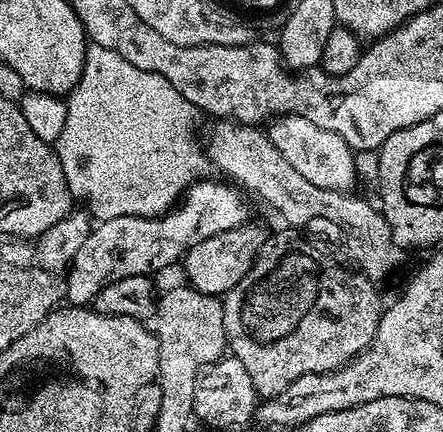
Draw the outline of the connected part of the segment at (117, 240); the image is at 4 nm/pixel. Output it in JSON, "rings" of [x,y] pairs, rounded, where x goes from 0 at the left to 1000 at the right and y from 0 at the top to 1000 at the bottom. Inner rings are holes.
{"rings":[[[451,414],[422,435],[409,463],[377,486],[363,502],[266,502],[221,514],[208,528],[201,553],[183,563],[160,620],[147,634],[147,697],[160,711],[196,711],[212,699],[217,683],[246,655],[264,655],[264,646],[291,646],[300,637],[321,641],[348,634],[348,623],[368,623],[375,613],[402,606],[454,553],[472,553],[472,544],[499,544],[499,535],[517,535],[537,521],[560,519],[555,454],[537,456],[533,440],[501,417]]]}

